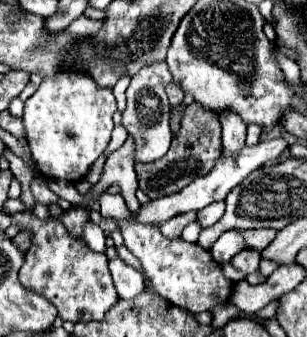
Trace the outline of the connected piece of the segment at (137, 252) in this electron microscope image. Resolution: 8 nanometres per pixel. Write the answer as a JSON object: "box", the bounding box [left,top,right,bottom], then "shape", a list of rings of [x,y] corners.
{"box":[100,194,234,312],"shape":[[[102,194],[100,196],[100,214],[102,218],[114,218],[120,224],[124,246],[140,260],[150,284],[158,294],[162,294],[174,306],[186,308],[190,312],[206,312],[214,310],[218,304],[230,300],[234,282],[224,276],[222,266],[212,258],[210,250],[190,244],[182,238],[166,238],[156,226],[146,226],[142,222],[134,222],[132,212],[120,194]]]}

